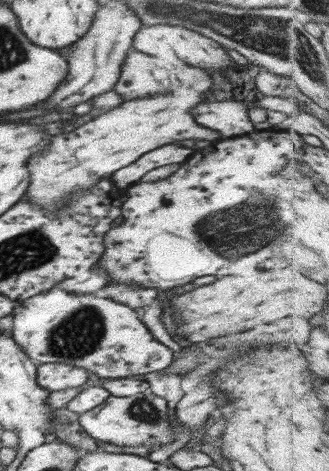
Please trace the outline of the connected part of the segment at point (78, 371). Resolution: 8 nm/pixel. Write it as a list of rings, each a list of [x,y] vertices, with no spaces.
[[[40,364],[36,371],[37,383],[47,391],[61,391],[72,387],[82,387],[89,373],[82,367],[65,364]]]

